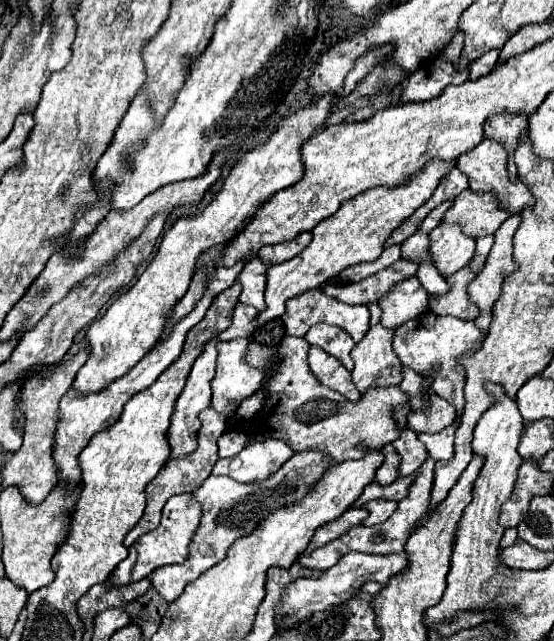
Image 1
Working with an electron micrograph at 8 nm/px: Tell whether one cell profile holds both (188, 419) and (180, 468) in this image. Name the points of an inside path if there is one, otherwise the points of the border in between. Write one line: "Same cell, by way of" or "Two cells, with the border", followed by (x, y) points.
Two cells, with the border (169, 459), (173, 460), (189, 456), (197, 449), (198, 434), (202, 427), (200, 414), (211, 406)

